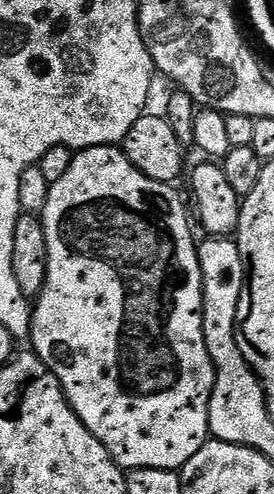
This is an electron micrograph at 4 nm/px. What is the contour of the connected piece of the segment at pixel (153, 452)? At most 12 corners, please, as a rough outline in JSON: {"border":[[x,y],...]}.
{"border":[[92,146],[42,212],[31,349],[128,472],[210,441],[175,185]]}

